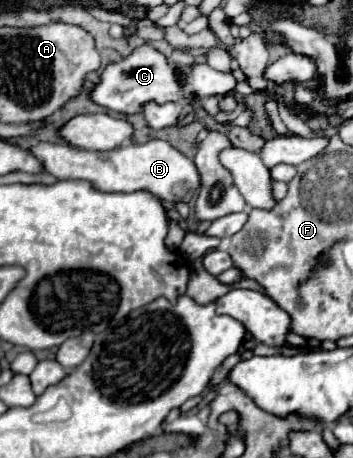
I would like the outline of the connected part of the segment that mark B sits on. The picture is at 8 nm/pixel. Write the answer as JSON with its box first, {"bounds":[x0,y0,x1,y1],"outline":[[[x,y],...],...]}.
{"bounds":[27,140,199,202],"outline":[[[165,140],[129,144],[111,152],[87,152],[53,142],[37,142],[27,150],[43,164],[43,174],[53,174],[57,180],[85,180],[93,186],[93,190],[99,192],[145,190],[163,202],[189,202],[199,188],[199,174],[195,164]]]}

